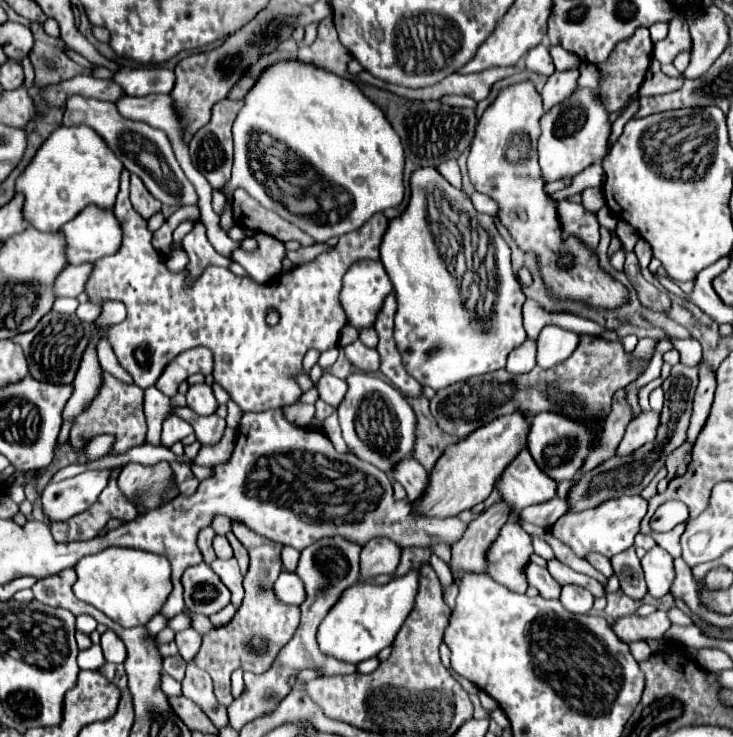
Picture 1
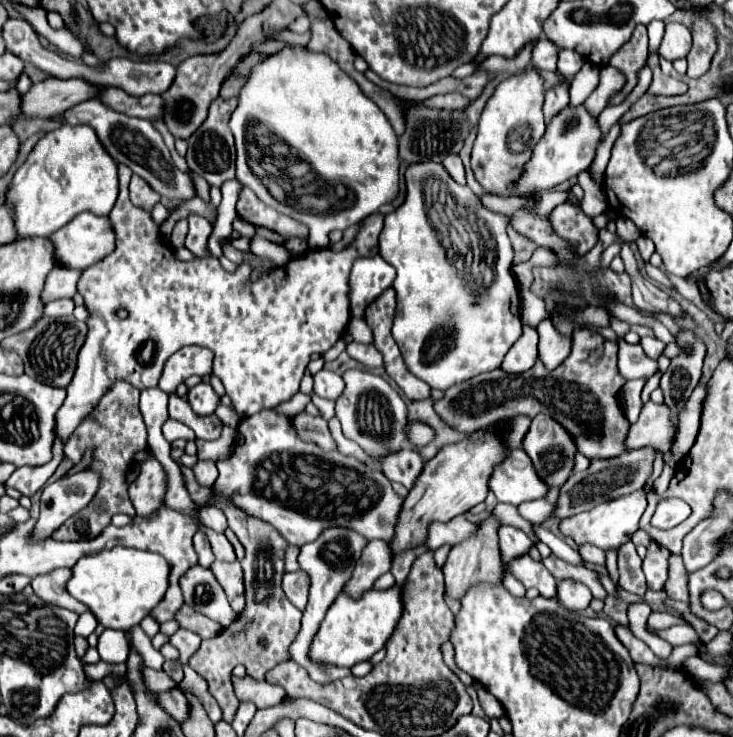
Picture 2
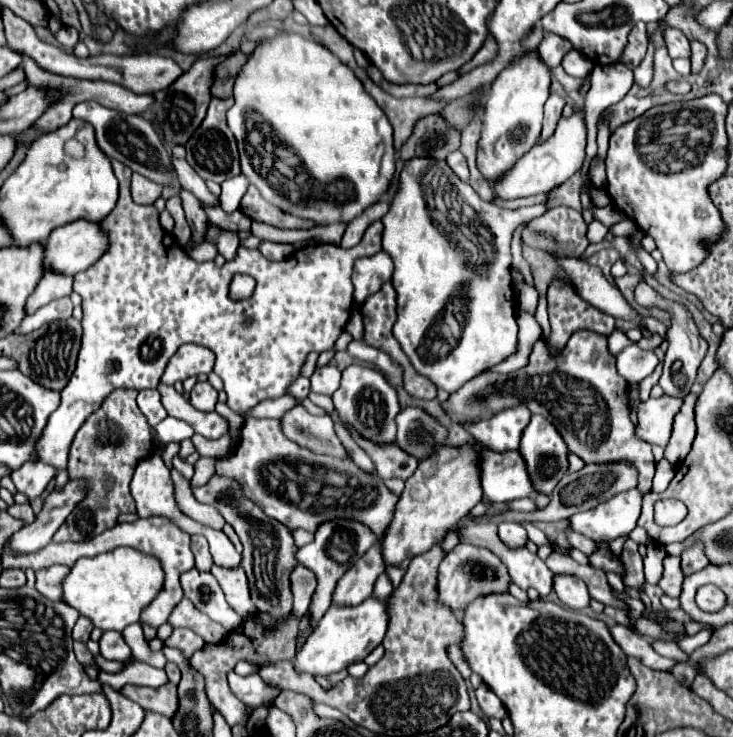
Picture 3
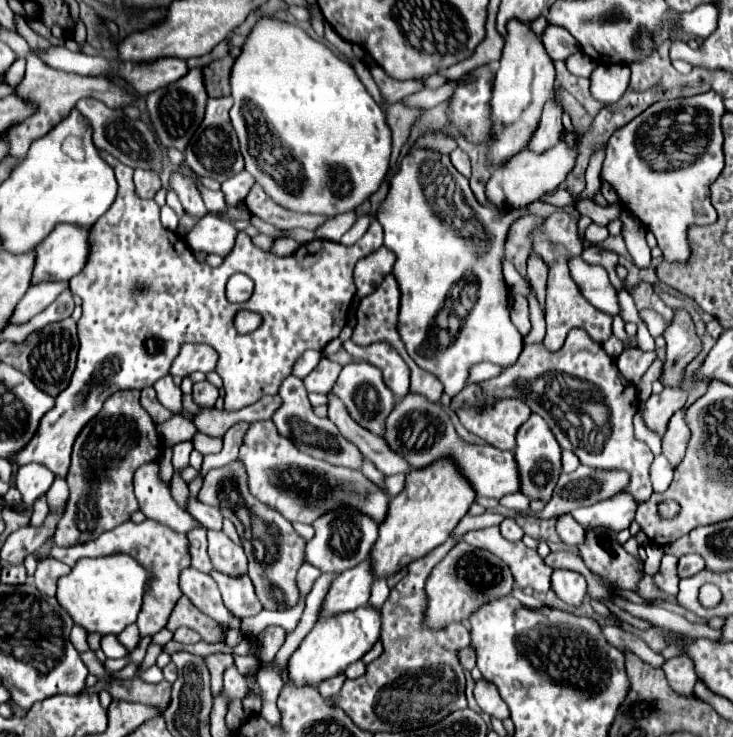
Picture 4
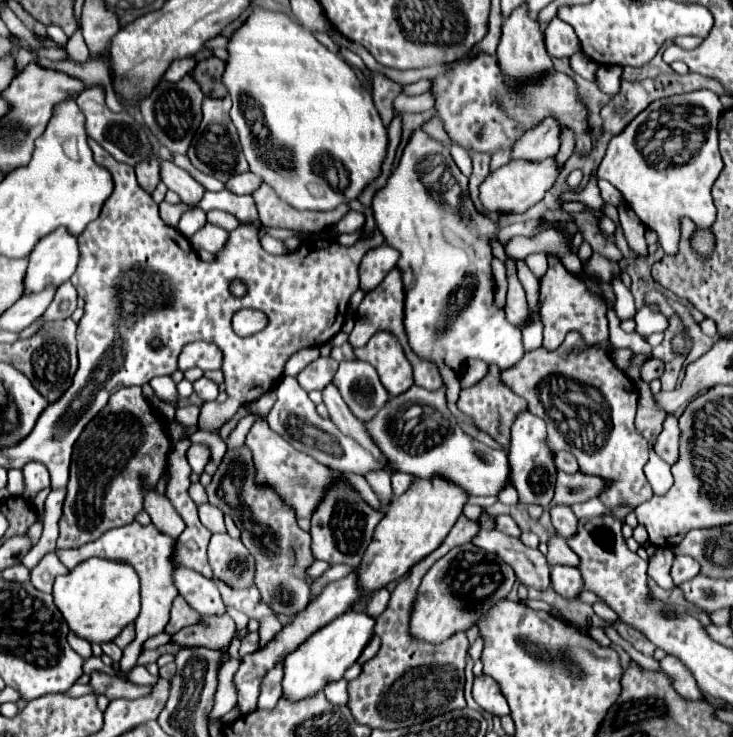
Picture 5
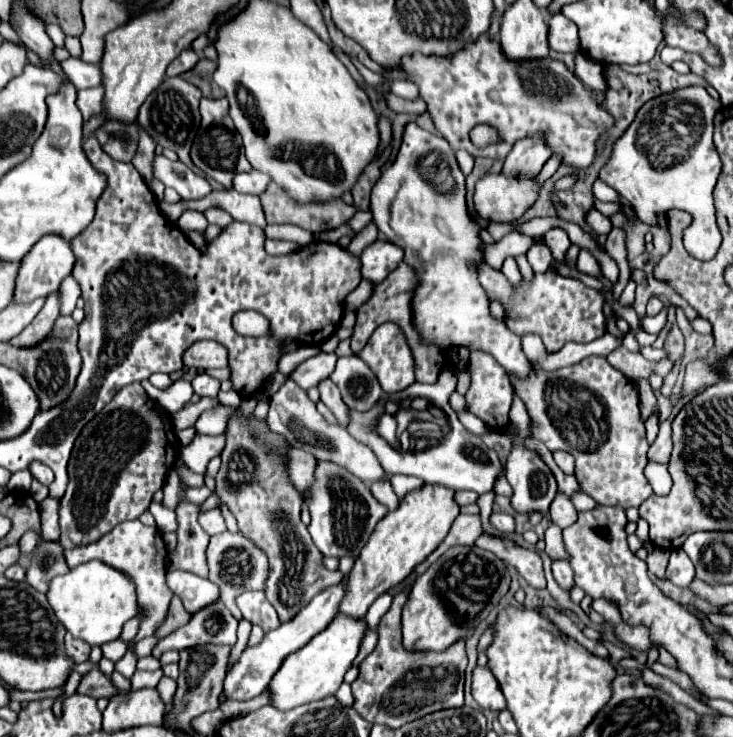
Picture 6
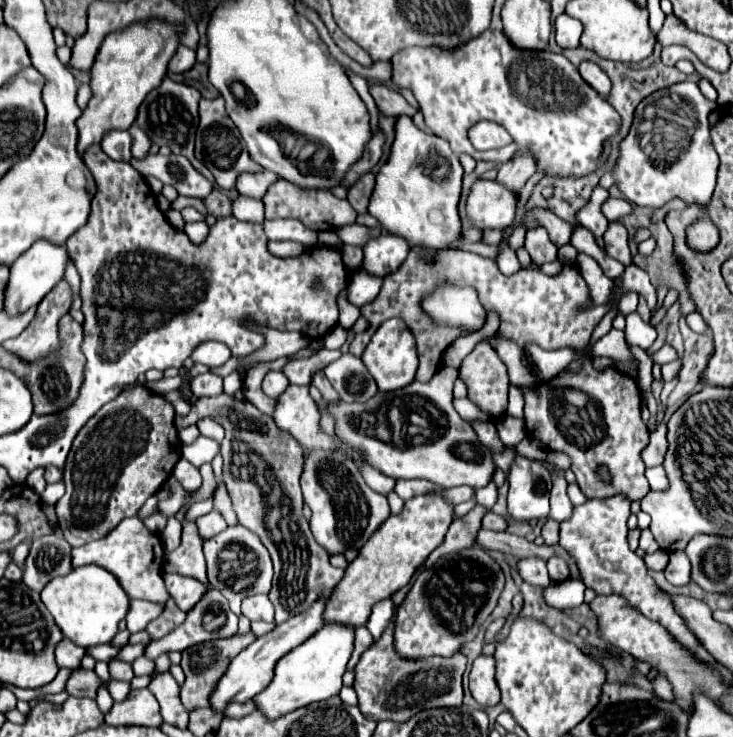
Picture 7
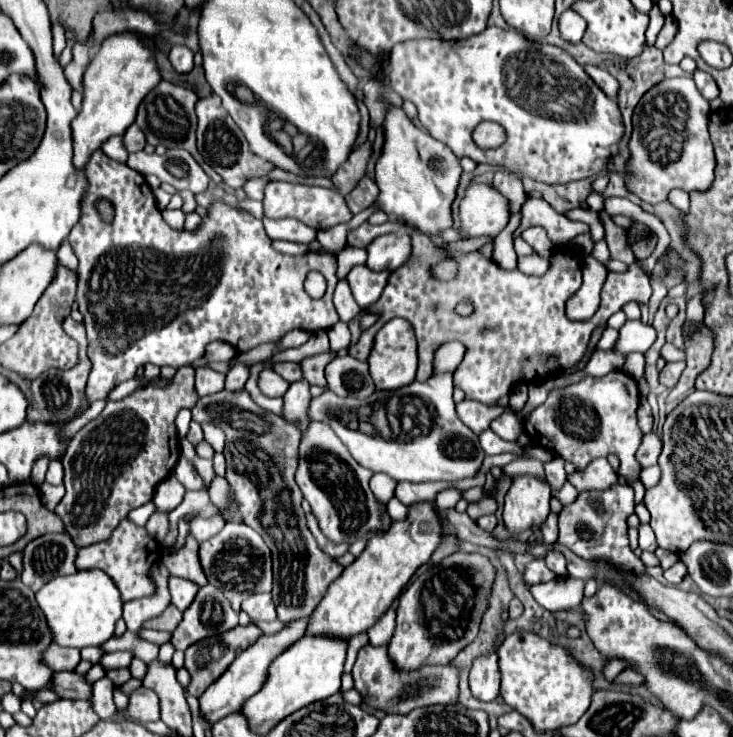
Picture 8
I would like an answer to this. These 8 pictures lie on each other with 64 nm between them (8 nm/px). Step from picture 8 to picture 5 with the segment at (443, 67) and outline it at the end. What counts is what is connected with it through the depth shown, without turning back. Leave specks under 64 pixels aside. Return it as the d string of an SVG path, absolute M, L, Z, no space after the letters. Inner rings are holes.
M480 54L476 58L464 58L450 64L452 70L434 80L432 92L436 94L436 110L444 122L444 128L454 144L476 152L496 152L500 148L512 148L512 144L528 130L534 128L546 116L560 120L576 132L576 152L588 154L592 140L586 134L586 106L576 94L576 84L566 76L552 72L536 84L528 84L520 92L504 92L502 74L494 56Z

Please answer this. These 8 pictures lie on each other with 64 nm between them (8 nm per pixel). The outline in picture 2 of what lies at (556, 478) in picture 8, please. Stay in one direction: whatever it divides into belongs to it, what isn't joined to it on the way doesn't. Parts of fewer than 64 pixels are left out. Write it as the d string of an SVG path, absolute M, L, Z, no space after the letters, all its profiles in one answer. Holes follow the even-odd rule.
M582 546L580 548L580 556L590 562L590 564L596 564L596 566L604 566L606 564L606 552L596 548L596 546Z

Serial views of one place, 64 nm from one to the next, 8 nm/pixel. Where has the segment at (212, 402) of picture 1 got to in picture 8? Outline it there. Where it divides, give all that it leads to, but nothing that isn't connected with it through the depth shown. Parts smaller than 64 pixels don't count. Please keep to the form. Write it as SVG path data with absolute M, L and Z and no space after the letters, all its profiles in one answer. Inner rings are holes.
M206 366L196 368L196 392L200 396L216 394L220 390L224 390L224 374L222 372L214 372Z

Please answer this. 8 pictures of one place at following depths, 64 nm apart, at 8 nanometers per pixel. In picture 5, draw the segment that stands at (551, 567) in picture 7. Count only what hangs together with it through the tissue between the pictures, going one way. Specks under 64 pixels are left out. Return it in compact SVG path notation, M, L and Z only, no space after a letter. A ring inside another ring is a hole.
M552 566L552 588L566 600L578 598L584 588L578 568L570 566Z

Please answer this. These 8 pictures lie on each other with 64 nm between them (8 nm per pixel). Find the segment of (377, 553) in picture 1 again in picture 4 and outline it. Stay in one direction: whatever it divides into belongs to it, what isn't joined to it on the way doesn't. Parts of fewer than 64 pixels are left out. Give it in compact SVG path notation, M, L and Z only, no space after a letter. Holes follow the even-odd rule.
M366 558L356 568L342 572L332 582L332 586L324 598L322 614L348 612L348 610L356 610L356 608L368 604L372 582L374 582L372 562L370 562L370 558Z

